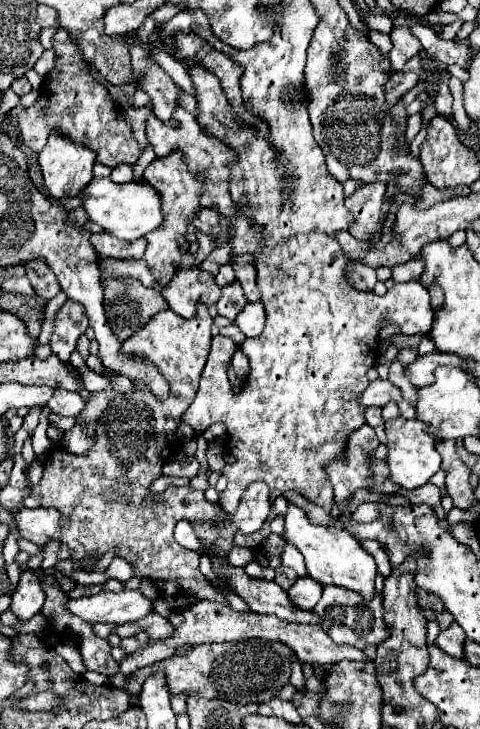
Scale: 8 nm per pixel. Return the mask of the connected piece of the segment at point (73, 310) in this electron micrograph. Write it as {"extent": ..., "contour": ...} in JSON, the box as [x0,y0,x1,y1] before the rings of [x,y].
{"extent":[49,300,89,360],"contour":[[[67,300],[55,314],[53,336],[49,340],[51,352],[59,360],[69,360],[71,352],[75,350],[77,338],[87,330],[87,326],[89,326],[89,318],[85,314],[85,308],[75,300]]]}

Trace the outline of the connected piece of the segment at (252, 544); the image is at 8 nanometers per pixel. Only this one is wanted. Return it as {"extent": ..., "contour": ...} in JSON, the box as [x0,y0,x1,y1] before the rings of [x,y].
{"extent":[235,510,277,548],"contour":[[[271,510],[263,528],[255,534],[249,534],[249,536],[243,536],[243,534],[237,534],[235,536],[235,546],[247,546],[247,548],[257,548],[261,546],[261,542],[271,534],[270,522],[277,516],[275,510]]]}

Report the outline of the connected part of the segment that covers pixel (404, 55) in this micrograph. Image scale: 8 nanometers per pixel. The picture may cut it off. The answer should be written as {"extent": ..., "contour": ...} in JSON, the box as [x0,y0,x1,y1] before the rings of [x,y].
{"extent":[389,26,421,72],"contour":[[[395,26],[389,36],[393,42],[393,50],[389,52],[391,70],[397,72],[403,68],[403,64],[409,58],[413,58],[421,50],[421,42],[411,34],[411,30],[407,26]]]}

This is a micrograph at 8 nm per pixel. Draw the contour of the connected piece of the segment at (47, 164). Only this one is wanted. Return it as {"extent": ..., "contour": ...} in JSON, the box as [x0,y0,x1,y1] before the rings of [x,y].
{"extent":[39,130,97,198],"contour":[[[53,130],[49,134],[49,140],[47,140],[45,148],[39,152],[39,164],[41,164],[43,178],[45,178],[47,194],[53,196],[53,198],[77,196],[81,192],[81,188],[87,184],[87,180],[93,178],[95,162],[97,162],[97,154],[93,150],[89,150],[83,144],[77,144],[77,142],[69,140],[59,130]]]}

